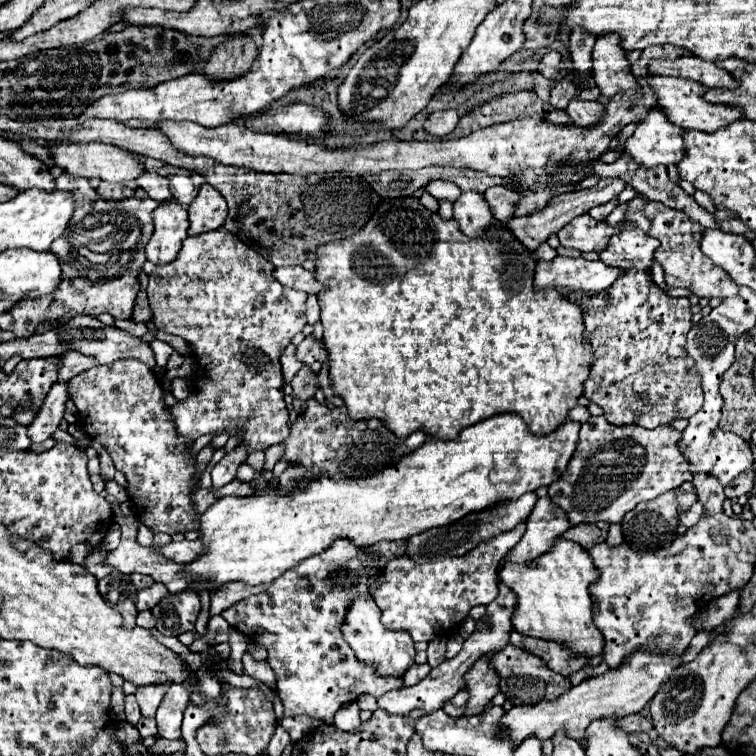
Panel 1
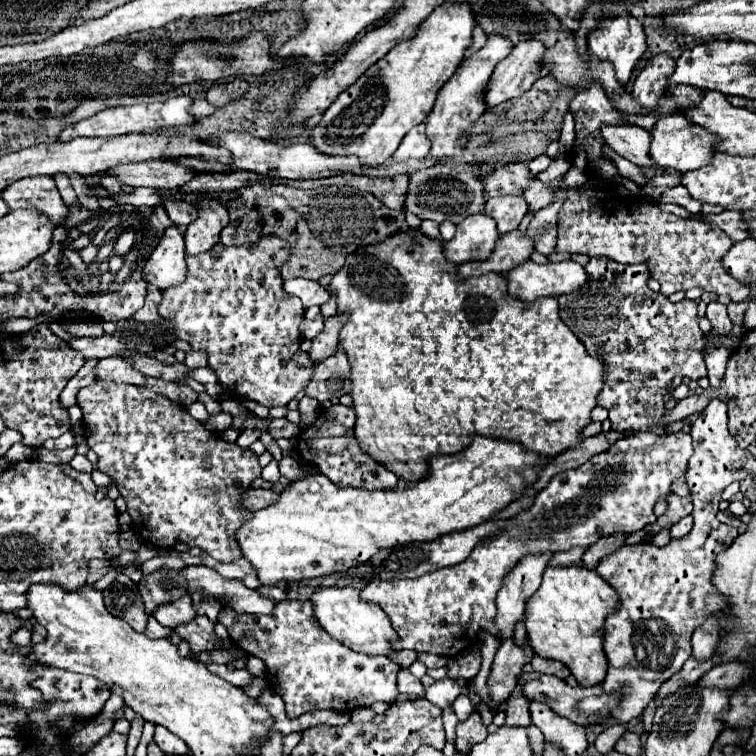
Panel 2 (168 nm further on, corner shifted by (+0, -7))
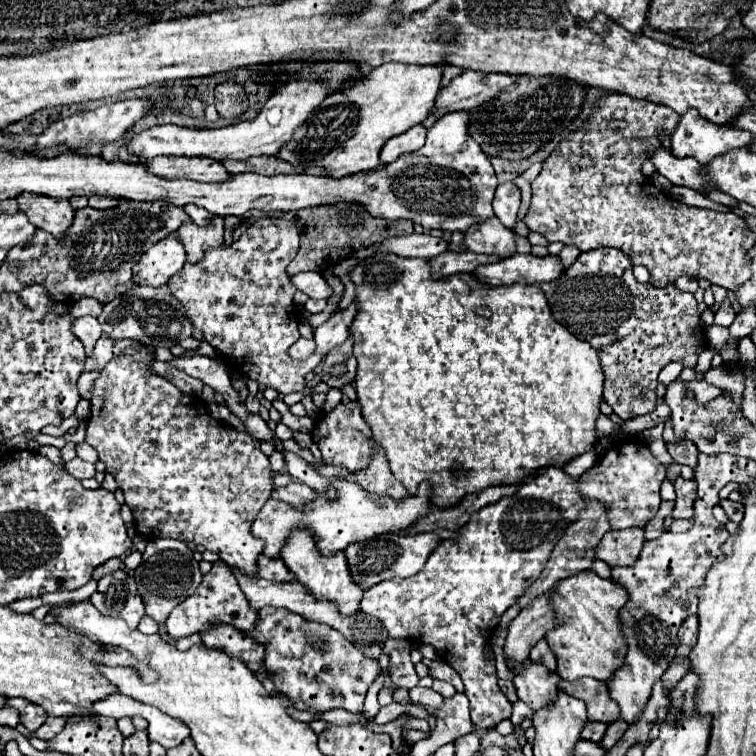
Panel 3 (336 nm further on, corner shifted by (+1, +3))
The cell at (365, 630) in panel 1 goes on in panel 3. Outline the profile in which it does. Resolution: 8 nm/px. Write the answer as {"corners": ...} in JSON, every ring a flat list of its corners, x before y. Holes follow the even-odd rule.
{"corners":[[297,531,291,533,287,545,281,551,281,559,285,561,285,565,293,571,295,579,313,593,315,599,327,599,331,603,337,605,339,613,345,617,353,617,355,613,359,613,359,603,363,599,363,589,359,583,353,581,349,565,347,565,347,557,345,553,335,553,331,557,323,557,317,547,315,547,315,539,311,537,311,533,305,531]]}

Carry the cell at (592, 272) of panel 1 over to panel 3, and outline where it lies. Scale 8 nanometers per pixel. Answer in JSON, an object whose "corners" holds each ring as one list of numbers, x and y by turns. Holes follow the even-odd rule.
{"corners":[[515,253,499,263,483,265,475,269,475,275,487,285,513,285,513,283,545,283,555,281,565,271,561,259,557,255,535,257,531,253,521,255]]}

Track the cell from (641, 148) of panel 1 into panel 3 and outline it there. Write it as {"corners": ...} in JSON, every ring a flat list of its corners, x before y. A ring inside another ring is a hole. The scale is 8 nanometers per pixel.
{"corners":[[695,109,679,117,677,127,671,131,671,153,675,157,693,157,699,163,711,161,721,153,751,143,751,133,731,125,717,125,703,119]]}

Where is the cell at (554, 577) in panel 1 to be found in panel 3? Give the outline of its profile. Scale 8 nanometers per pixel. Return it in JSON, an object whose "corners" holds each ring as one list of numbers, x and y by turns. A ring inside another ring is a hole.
{"corners":[[579,571,561,579,549,597,555,611,555,627,545,635,553,655,557,657,557,673,567,681,593,677,607,681,621,665,627,645,619,625,619,609,627,603,627,591,611,579,603,579,593,571]]}

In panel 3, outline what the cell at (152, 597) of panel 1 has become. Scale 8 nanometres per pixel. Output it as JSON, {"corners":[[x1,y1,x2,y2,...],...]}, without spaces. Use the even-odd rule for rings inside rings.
{"corners":[[217,561,213,563,213,569,207,575,203,575,199,589,171,611,165,625,167,625,169,635,179,639,191,633,201,633,209,629,213,623,229,623,237,627,239,631,247,631,255,625,255,621,257,621,257,611,249,607,243,591,237,585,235,575,229,571,229,567,223,561]]}

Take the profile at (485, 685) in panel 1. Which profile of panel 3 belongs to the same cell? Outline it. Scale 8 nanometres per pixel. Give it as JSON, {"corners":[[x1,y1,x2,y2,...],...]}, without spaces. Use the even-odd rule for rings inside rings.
{"corners":[[549,593,537,597,533,603,523,607,519,615,511,621,509,633,503,645,505,663,509,667,521,665,529,657,531,647,535,647,535,643,541,641,549,629,553,629,555,615,547,595]]}

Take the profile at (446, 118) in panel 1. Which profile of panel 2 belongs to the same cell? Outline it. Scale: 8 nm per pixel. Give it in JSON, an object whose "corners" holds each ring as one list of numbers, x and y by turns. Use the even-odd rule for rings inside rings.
{"corners":[[418,125,416,129,412,129,404,137,404,141,400,143,398,151,392,155,392,159,394,161,406,161,410,157,424,159,428,155,428,151,430,151,430,143,428,143,428,139,424,135,424,125]]}

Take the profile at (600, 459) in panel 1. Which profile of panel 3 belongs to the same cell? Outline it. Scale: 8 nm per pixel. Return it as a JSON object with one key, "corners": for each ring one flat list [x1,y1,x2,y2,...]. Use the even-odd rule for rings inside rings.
{"corners":[[615,439,597,463,587,469,579,479,567,475,561,467,547,467,535,479,525,481,515,495,503,497,495,505,483,507,473,513,471,519,461,527,453,539,441,541,441,545,431,553,425,567,407,579,387,579,381,585,373,585,365,591,361,601,361,611,377,617,387,629,391,639,409,639,433,645,439,659,449,663,465,683,465,695,471,703,473,725,495,727,499,721,511,717,511,703,497,687,497,675,493,661,487,661,485,651,489,649,489,639,495,633,501,615,515,603,519,595,541,575,555,543,563,537,565,529,579,519,579,513,587,507,591,499,597,499,605,507,605,515,611,529,645,527,659,511,659,487,665,479,665,465,661,465,651,453,645,441]]}

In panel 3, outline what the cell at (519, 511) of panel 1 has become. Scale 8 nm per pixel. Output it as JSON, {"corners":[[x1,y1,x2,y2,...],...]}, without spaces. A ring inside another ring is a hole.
{"corners":[[385,533,379,537,373,537,369,541,349,545,345,549,347,563,351,569,353,579,363,587,369,589,385,579,391,577,411,577,419,573,429,557,439,545,439,537,435,533,417,533,417,535,399,535,399,533]]}

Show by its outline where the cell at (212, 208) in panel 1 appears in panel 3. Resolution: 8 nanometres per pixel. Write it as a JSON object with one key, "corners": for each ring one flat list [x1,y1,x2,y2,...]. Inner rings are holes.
{"corners":[[211,217,209,225,187,223,177,229,181,243,187,251,187,261,197,263,209,247,219,247,223,243,223,217]]}

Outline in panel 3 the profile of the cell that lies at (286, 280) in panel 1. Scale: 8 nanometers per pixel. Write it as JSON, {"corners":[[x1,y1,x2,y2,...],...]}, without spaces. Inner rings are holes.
{"corners":[[297,273,291,275,291,283,303,291,305,295,309,295,311,299,329,299,331,297,331,287,327,285,325,277,321,273]]}

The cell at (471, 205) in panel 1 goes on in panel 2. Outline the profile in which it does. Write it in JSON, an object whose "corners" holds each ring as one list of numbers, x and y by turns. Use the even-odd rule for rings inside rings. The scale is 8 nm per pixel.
{"corners":[[480,213,470,215,456,227,456,237,444,243,444,257,456,265,466,261,486,261,496,247,500,233,494,219]]}

